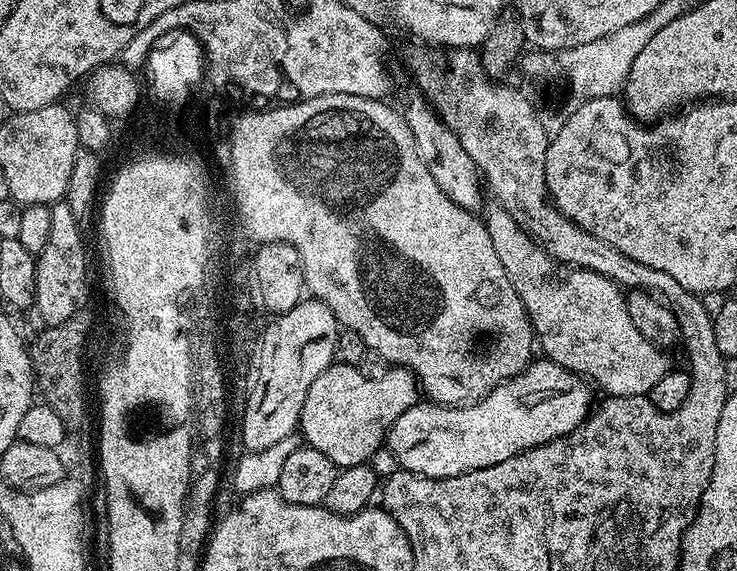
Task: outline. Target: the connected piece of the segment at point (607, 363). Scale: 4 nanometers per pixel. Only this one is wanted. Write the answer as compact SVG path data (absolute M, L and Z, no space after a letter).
M489 203L487 212L483 222L488 227L490 242L494 242L502 270L514 282L514 290L518 290L518 298L522 298L528 311L539 351L541 348L547 359L584 377L608 396L647 396L662 374L670 371L664 353L667 351L634 326L628 297L620 285L585 268L572 268L564 270L561 276L552 276L552 256L540 248L503 205Z

